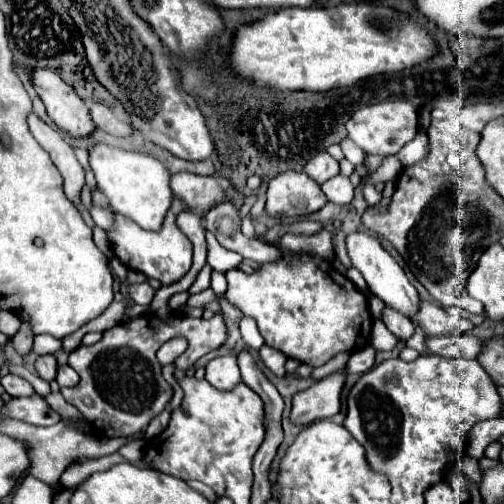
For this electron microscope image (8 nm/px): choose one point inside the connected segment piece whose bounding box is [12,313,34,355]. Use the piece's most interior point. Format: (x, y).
(23, 339)

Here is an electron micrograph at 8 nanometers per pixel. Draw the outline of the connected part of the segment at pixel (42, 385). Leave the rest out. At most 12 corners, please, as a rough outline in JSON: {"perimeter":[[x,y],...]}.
{"perimeter":[[8,363],[10,373],[24,377],[37,394],[51,393],[50,384],[27,368]]}

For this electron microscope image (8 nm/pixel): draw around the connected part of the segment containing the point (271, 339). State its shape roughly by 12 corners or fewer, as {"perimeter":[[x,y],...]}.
{"perimeter":[[314,253],[226,273],[224,299],[312,367],[368,345],[356,285]]}

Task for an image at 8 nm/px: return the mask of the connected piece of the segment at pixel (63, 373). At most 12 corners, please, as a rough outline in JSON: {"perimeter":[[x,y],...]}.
{"perimeter":[[70,365],[58,369],[60,387],[74,387],[80,381]]}

